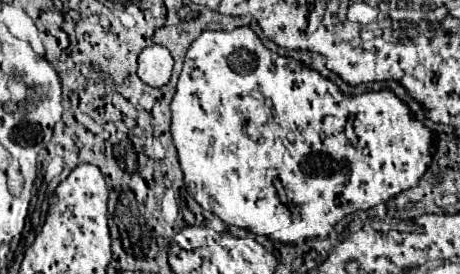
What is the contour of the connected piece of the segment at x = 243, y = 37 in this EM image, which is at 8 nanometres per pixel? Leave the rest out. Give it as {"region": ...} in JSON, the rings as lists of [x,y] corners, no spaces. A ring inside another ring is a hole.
{"region":[[[236,27],[232,31],[202,31],[200,33],[200,37],[186,51],[184,67],[182,67],[182,73],[180,73],[180,79],[178,79],[178,87],[176,87],[176,95],[172,99],[170,111],[172,111],[170,133],[172,133],[172,141],[174,141],[174,147],[178,151],[178,161],[180,161],[182,173],[184,173],[184,185],[186,185],[188,193],[196,199],[196,203],[202,209],[212,211],[226,225],[236,225],[236,227],[252,231],[255,235],[264,235],[264,237],[270,237],[272,241],[286,243],[286,245],[300,245],[306,239],[326,237],[334,229],[334,225],[342,221],[346,215],[350,215],[354,211],[368,211],[368,209],[372,209],[372,207],[376,207],[380,203],[390,201],[398,193],[402,193],[402,191],[406,191],[410,187],[416,187],[418,181],[420,181],[420,177],[430,167],[432,155],[436,151],[436,147],[434,147],[436,133],[430,131],[422,121],[414,119],[414,115],[410,113],[408,105],[404,105],[402,99],[398,99],[392,91],[388,91],[388,89],[366,91],[362,95],[348,97],[348,95],[344,95],[338,89],[338,85],[334,81],[322,77],[318,71],[306,67],[304,63],[300,63],[300,61],[296,61],[292,57],[282,57],[282,55],[272,53],[270,49],[266,49],[262,45],[262,41],[258,39],[258,35],[250,27]],[[264,99],[272,99],[274,109],[278,111],[278,121],[276,121],[276,115],[268,115],[268,111],[264,111],[262,115],[254,113],[254,107],[264,105]],[[350,115],[354,115],[354,137],[348,139],[348,135],[346,135],[346,123],[348,123]],[[288,131],[292,131],[296,135],[296,143],[288,143],[286,141],[286,133]],[[276,137],[280,137],[284,141],[284,145],[286,145],[284,163],[282,163],[280,169],[274,169],[270,165],[270,149],[272,149]]]}

